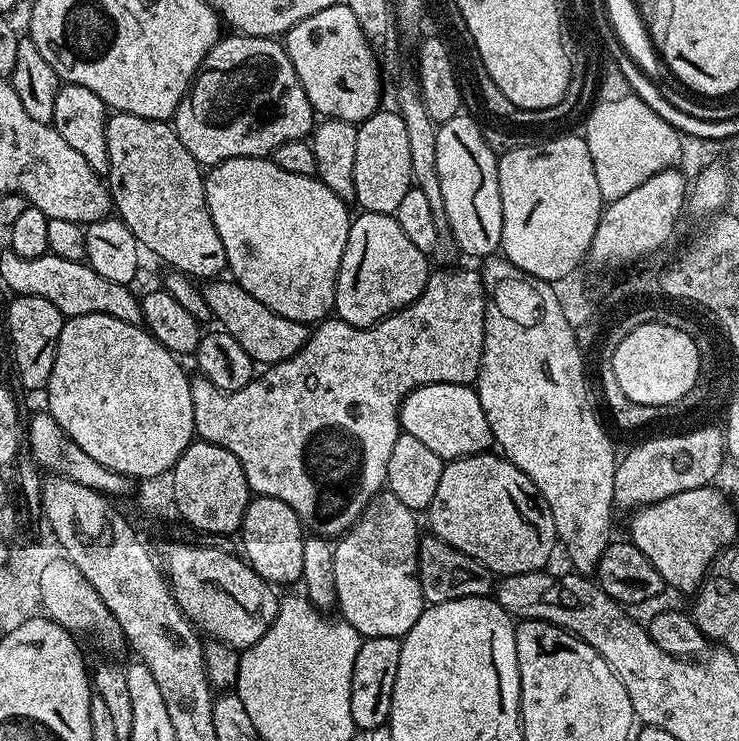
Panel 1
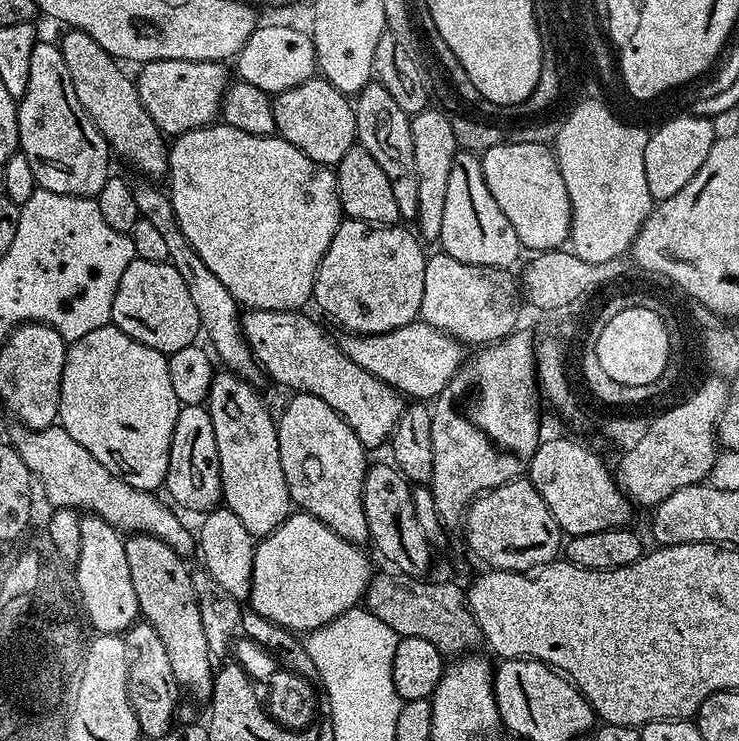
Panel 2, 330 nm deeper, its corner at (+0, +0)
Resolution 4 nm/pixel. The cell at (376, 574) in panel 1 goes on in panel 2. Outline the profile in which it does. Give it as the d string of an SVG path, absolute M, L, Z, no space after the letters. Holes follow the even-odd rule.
M298 392L291 399L276 420L276 433L282 474L286 474L293 505L330 526L334 534L363 545L369 539L366 510L362 506L364 473L370 463L369 457L364 457L366 450L358 442L358 434L322 398Z

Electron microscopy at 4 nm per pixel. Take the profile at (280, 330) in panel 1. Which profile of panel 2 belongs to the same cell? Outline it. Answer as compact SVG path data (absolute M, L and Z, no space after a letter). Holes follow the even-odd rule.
M419 318L398 330L382 334L344 334L341 337L338 343L350 362L362 366L362 370L374 374L374 378L386 382L397 392L416 402L428 402L436 397L448 385L450 378L454 378L462 363L460 341L445 332L439 332Z

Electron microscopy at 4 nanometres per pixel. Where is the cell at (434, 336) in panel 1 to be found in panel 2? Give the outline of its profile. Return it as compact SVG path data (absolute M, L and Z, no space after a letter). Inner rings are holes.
M446 254L429 255L426 259L426 282L422 282L422 306L419 319L436 328L439 332L459 340L461 345L476 344L487 346L497 343L505 336L511 336L517 331L518 314L522 307L521 290L518 280L506 268L494 266L474 266L466 262L458 262L458 258L450 258Z

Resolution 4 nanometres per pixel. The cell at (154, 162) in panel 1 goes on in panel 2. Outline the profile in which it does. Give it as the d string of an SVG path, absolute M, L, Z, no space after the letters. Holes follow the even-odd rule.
M68 30L65 33L65 36L58 40L58 47L62 58L66 58L66 70L70 70L70 82L74 82L74 94L78 94L78 102L82 102L82 110L86 110L86 114L92 119L94 126L98 126L109 149L115 155L117 152L126 163L133 164L144 175L141 177L152 182L159 181L159 176L161 179L168 171L170 144L165 133L161 132L160 127L154 122L154 118L150 118L150 114L146 114L146 106L142 106L135 79L131 75L128 77L120 69L123 67L111 54L102 50L102 46L98 46L98 42L94 42L94 38L90 38L90 34L79 30Z

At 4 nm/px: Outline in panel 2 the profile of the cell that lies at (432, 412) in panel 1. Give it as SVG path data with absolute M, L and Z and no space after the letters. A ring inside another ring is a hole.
M278 310L245 311L242 316L244 337L260 365L263 375L276 384L289 388L289 393L305 392L322 398L358 434L365 450L372 450L391 437L398 418L403 414L406 400L386 382L374 378L362 366L350 362L335 339L331 340L303 311Z

